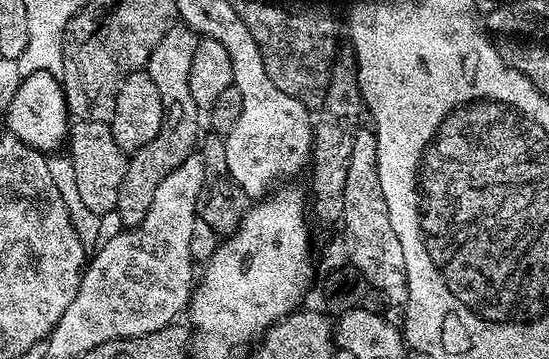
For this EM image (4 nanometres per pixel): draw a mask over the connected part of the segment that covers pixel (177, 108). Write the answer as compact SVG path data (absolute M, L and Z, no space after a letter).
M177 22L163 35L161 42L153 46L153 54L149 54L147 59L145 71L157 85L157 94L161 94L163 125L157 138L153 138L149 146L145 146L130 157L115 207L117 217L119 216L120 222L123 223L120 225L124 229L136 228L142 222L145 214L149 214L149 206L153 202L153 194L157 186L161 186L164 178L173 170L177 170L177 166L181 166L185 158L192 156L200 143L201 109L197 106L197 102L193 102L193 94L189 90L189 66L193 66L193 54L197 54L199 41L200 37L192 28Z

